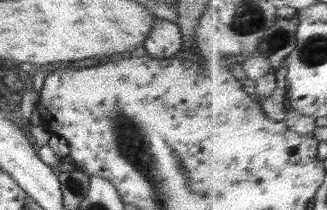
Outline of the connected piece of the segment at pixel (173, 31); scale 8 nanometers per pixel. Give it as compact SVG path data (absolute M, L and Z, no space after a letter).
M156 18L143 46L147 53L159 60L183 54L183 41L177 22Z

